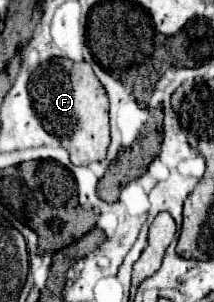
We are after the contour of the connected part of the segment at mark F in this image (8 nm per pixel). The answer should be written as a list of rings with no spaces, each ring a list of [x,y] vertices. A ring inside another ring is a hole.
[[[67,58],[43,62],[31,74],[29,96],[43,128],[61,140],[75,166],[87,166],[105,158],[109,146],[109,102],[105,88],[87,62],[73,62]]]

